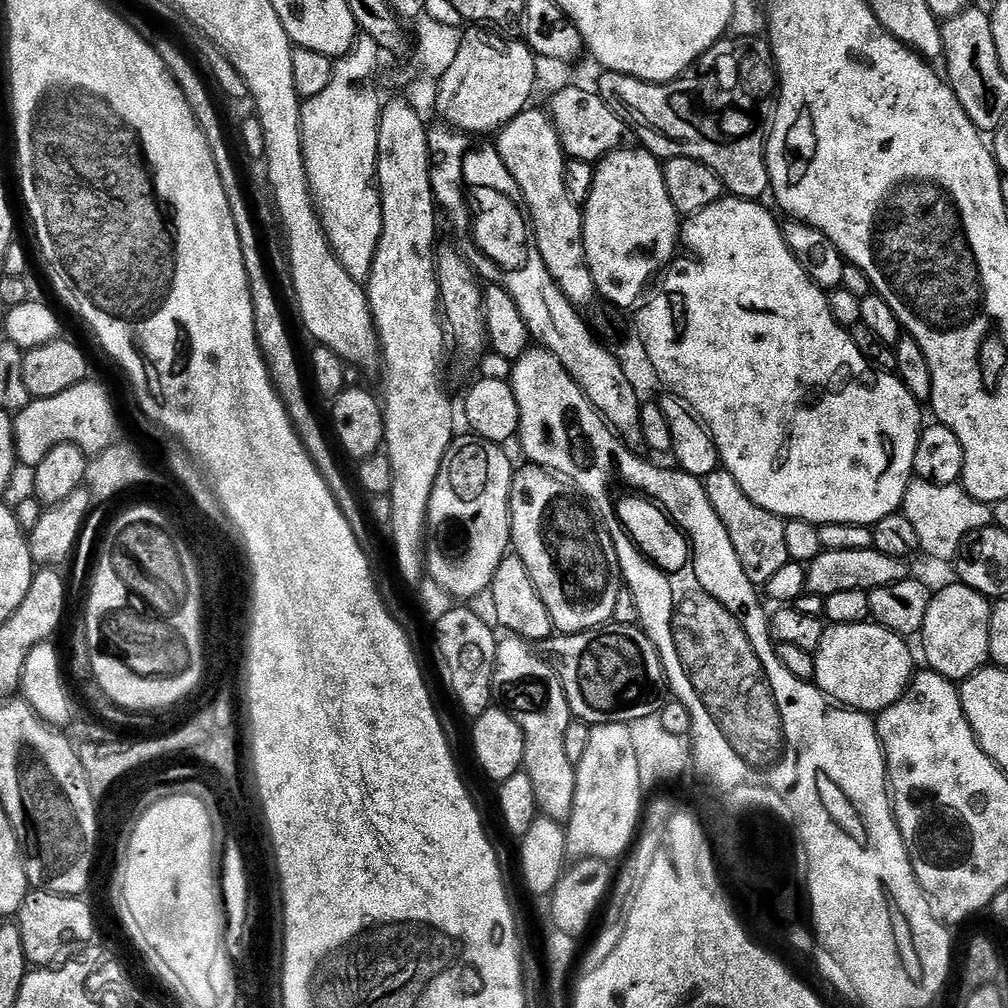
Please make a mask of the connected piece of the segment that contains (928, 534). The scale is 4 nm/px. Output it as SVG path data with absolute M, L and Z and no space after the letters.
M919 478L913 479L909 484L904 495L902 512L910 518L910 522L914 522L914 530L918 530L920 552L948 562L955 561L960 545L970 533L993 523L992 508L975 500L959 483L930 484Z

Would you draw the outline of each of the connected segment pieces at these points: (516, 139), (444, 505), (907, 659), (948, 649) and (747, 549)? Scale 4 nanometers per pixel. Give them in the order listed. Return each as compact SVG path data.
M532 111L519 112L509 124L499 129L500 157L522 190L523 203L530 217L532 231L536 234L536 245L542 254L542 262L546 262L546 270L550 270L554 282L566 298L572 304L582 306L598 296L584 253L582 208L575 204L572 195L568 193L564 177L566 153L560 144L555 124L545 113L543 116L540 112Z
M471 439L459 441L444 456L430 498L422 553L427 575L460 602L472 602L468 600L491 589L494 574L512 544L514 467L501 445Z
M865 622L862 624L834 624L825 627L824 637L814 654L816 674L814 683L829 701L849 710L879 714L904 700L914 680L912 672L912 652L905 637L886 630L881 624Z
M953 582L928 601L926 622L922 629L927 667L953 682L963 682L989 663L990 614L989 597L978 594L965 584Z
M714 471L703 477L702 483L710 498L710 506L714 506L714 514L718 514L722 526L726 526L726 534L730 534L730 542L738 554L738 562L742 562L742 570L746 570L746 578L750 578L754 585L767 586L774 574L790 562L786 550L785 521L755 504L729 472Z

